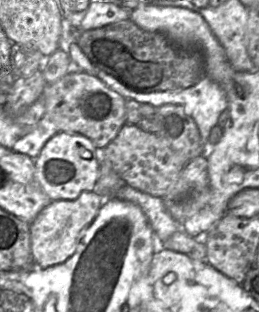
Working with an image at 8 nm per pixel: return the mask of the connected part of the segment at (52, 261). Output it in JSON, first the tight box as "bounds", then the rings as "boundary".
{"bounds":[30,191,104,268],"boundary":[[[84,191],[74,200],[53,200],[30,223],[31,251],[35,267],[48,268],[71,257],[82,238],[82,231],[93,222],[104,203],[95,191]]]}

